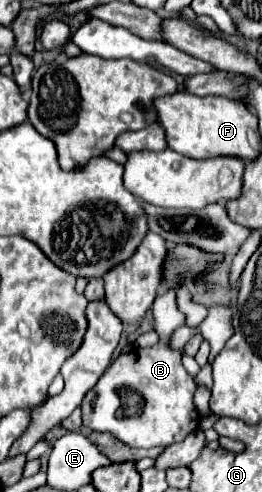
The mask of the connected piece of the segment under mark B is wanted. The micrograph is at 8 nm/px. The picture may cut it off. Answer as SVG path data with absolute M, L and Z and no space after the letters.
M175 291L159 295L151 313L159 341L151 347L133 347L129 353L119 355L81 403L85 427L111 433L125 445L143 449L179 443L199 425L199 415L193 407L195 381L185 367L181 367L183 351L171 347L173 331L185 325L185 315L177 307Z

